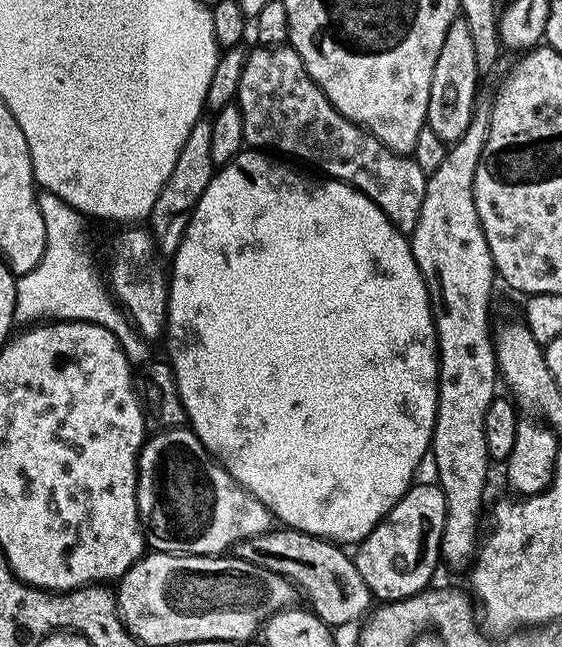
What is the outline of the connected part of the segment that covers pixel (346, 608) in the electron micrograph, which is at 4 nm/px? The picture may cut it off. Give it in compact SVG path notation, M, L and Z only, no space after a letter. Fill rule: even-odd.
M280 526L262 535L242 540L236 544L234 554L254 562L271 572L287 577L306 594L311 611L325 624L338 628L342 624L357 623L365 617L374 604L374 597L365 579L358 573L353 557L333 541L306 534L296 528Z

